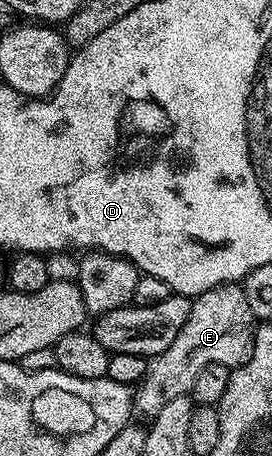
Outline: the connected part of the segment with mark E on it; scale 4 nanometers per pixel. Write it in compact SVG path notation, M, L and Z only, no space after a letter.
M240 284L220 285L206 293L199 293L192 298L192 303L191 311L187 315L187 323L183 323L183 331L179 331L179 335L175 335L175 343L171 343L171 347L167 347L167 351L151 358L145 366L145 378L136 386L135 409L138 414L142 413L145 419L151 419L159 411L163 411L163 407L167 407L167 403L171 403L171 399L179 399L192 394L195 375L199 371L203 371L203 367L207 367L211 363L236 367L248 361L249 356L253 353L255 318L247 303L244 288Z

